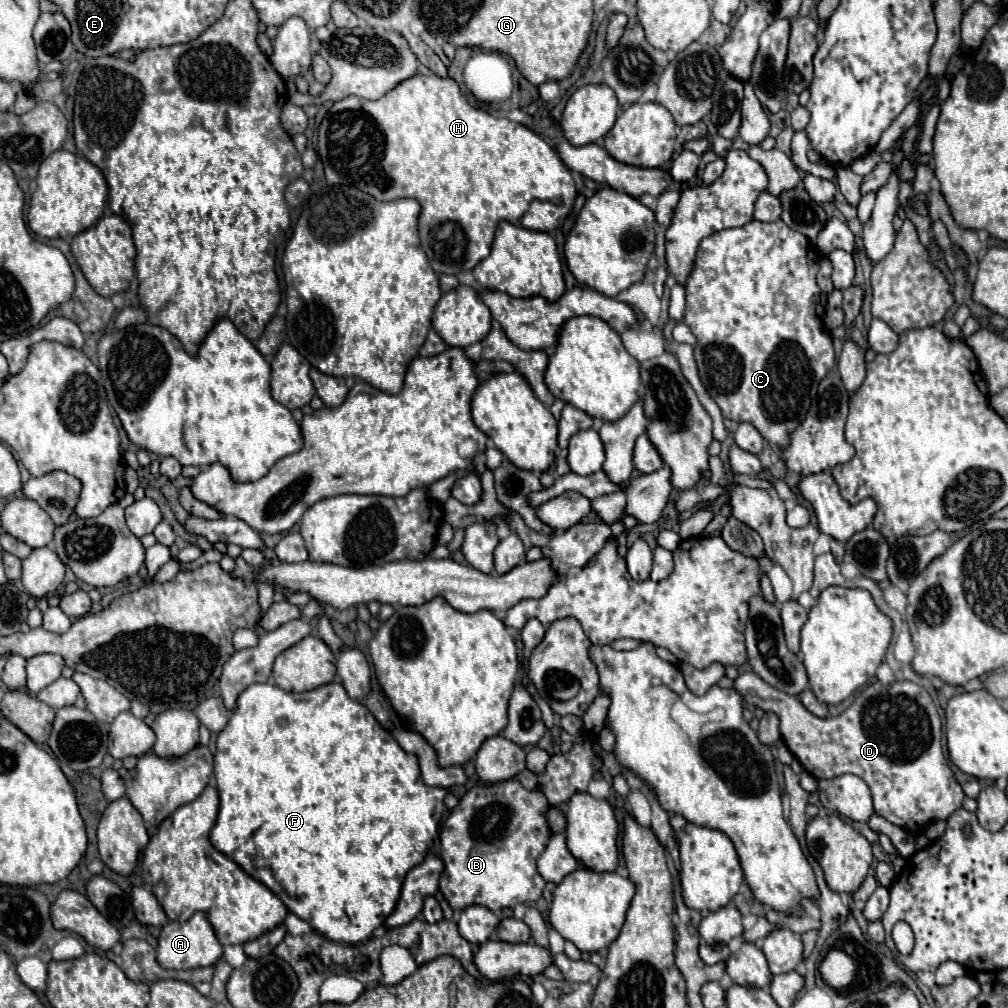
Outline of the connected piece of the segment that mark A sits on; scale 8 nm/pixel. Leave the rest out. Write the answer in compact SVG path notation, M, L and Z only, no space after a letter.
M196 912L186 922L168 922L158 938L158 964L162 968L188 970L200 966L214 966L222 956L222 944L218 942L212 924L204 916L204 912Z

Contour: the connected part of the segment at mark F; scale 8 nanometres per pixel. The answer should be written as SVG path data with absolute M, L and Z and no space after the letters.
M330 682L324 684L316 690L310 692L284 692L276 684L252 684L248 686L236 704L236 710L230 714L230 720L226 728L218 734L216 740L216 756L214 756L214 774L218 782L218 792L220 792L220 812L218 820L210 832L210 842L212 846L234 860L248 876L254 880L262 882L266 888L270 888L284 904L286 908L308 922L312 930L324 934L332 942L346 942L346 944L360 944L370 940L372 932L380 928L386 918L392 914L400 888L404 882L404 876L410 868L420 864L438 838L442 818L444 818L444 796L448 794L444 788L426 786L420 780L420 770L418 770L418 758L414 754L406 754L400 744L394 740L390 732L386 732L376 718L364 708L364 704L352 700L344 686L340 682Z

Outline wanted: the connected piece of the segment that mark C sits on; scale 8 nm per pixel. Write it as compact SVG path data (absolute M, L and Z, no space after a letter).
M752 220L740 228L720 230L704 238L686 280L684 322L696 336L694 358L706 392L720 406L724 418L750 422L780 450L790 444L790 434L808 414L814 390L818 390L820 380L834 366L832 336L824 330L818 312L818 258L820 254L812 242L804 234L788 228L782 220L768 224Z

